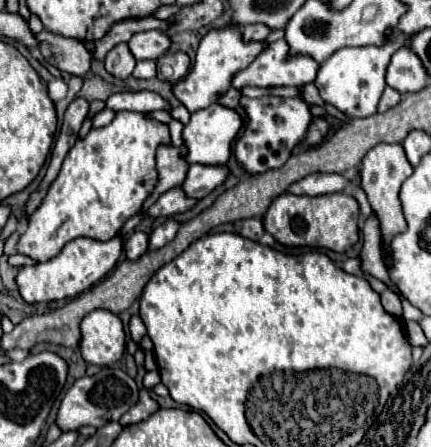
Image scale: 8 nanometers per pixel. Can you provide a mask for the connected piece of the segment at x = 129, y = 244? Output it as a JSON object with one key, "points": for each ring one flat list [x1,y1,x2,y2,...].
{"points":[[134,232,128,236,128,240,124,244,124,252,126,252,128,260,138,260,146,250,148,250,148,234]]}

